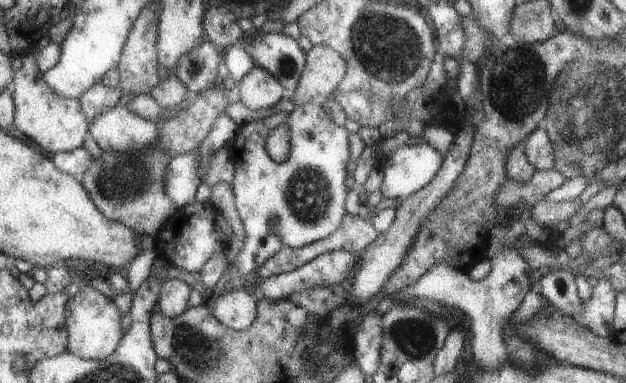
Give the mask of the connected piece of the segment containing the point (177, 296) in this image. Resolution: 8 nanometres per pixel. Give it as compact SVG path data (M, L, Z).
M177 279L163 281L157 293L157 303L155 303L157 313L169 319L181 315L185 309L188 309L187 297L190 291L189 285L183 281Z

